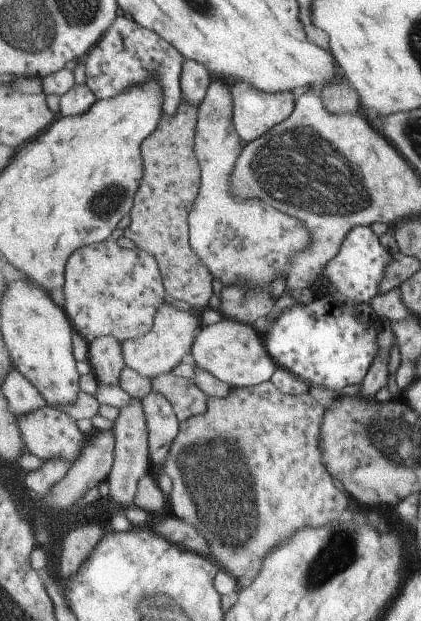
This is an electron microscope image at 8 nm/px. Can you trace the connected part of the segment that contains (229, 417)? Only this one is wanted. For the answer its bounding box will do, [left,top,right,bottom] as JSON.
[165,381,350,590]

